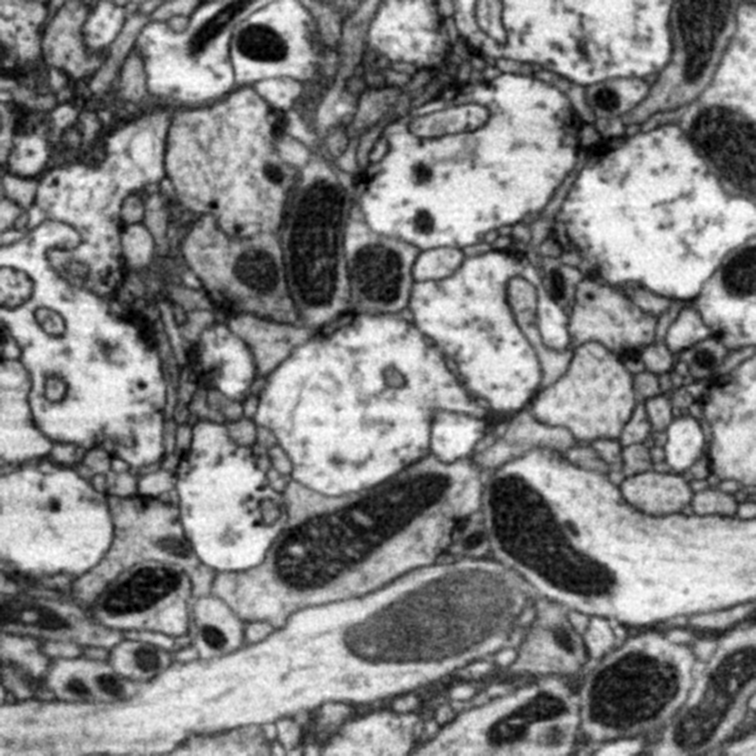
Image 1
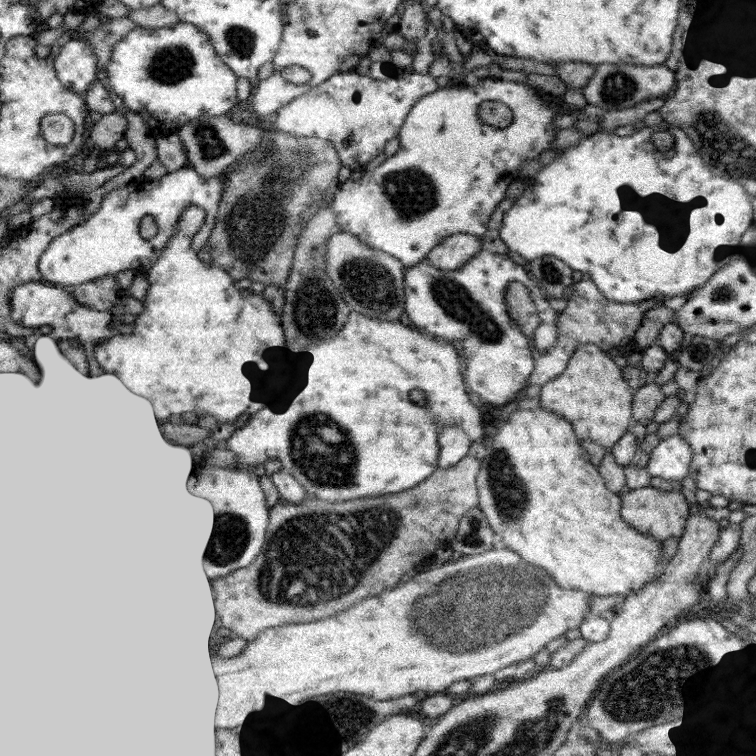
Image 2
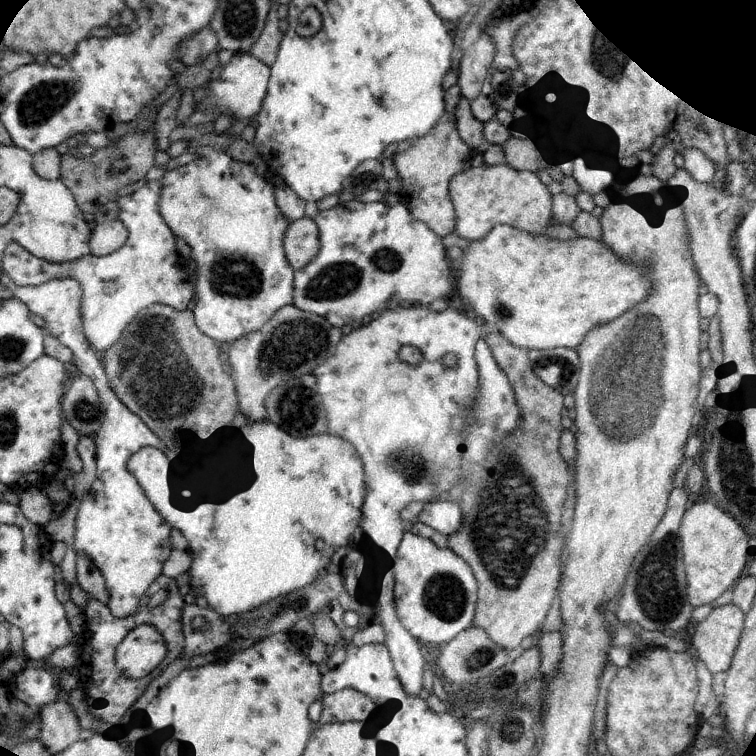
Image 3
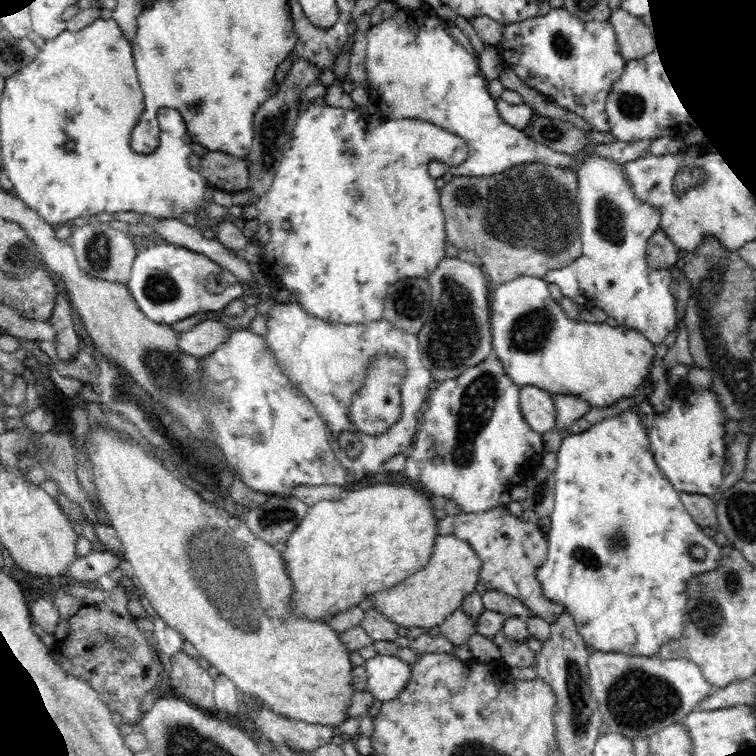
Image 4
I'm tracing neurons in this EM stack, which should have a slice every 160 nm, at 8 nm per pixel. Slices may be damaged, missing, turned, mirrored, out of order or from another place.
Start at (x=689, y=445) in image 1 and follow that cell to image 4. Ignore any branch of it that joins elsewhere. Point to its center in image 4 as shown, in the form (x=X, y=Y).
(x=387, y=675)

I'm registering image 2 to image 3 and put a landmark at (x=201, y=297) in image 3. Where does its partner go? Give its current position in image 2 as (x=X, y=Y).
(x=363, y=184)

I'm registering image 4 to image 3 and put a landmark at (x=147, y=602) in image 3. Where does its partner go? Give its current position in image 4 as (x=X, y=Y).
(x=356, y=57)

